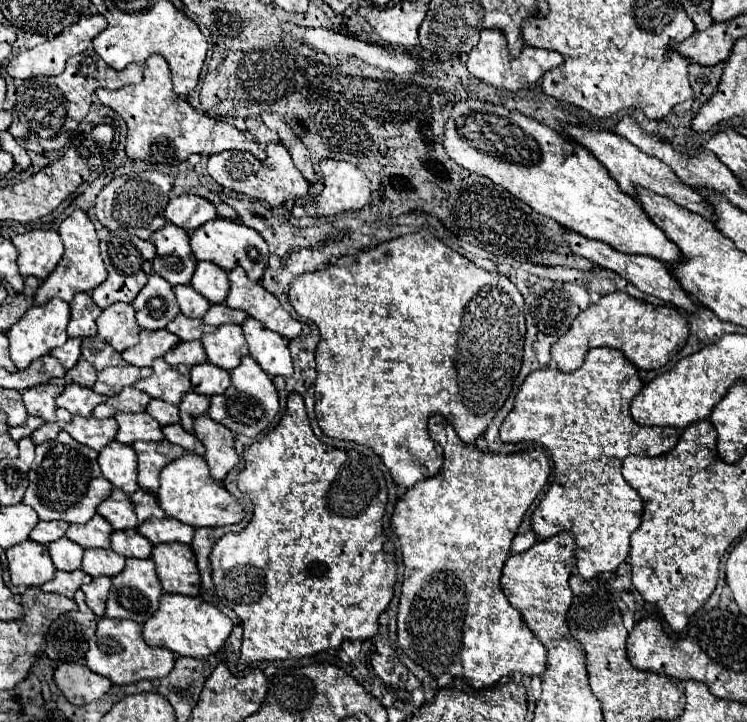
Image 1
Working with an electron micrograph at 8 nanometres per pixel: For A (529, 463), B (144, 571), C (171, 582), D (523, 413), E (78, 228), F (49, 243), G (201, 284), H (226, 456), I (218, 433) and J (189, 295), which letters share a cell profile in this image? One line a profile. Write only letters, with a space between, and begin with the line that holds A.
A
B
C
D
E
F
G
H I
J

